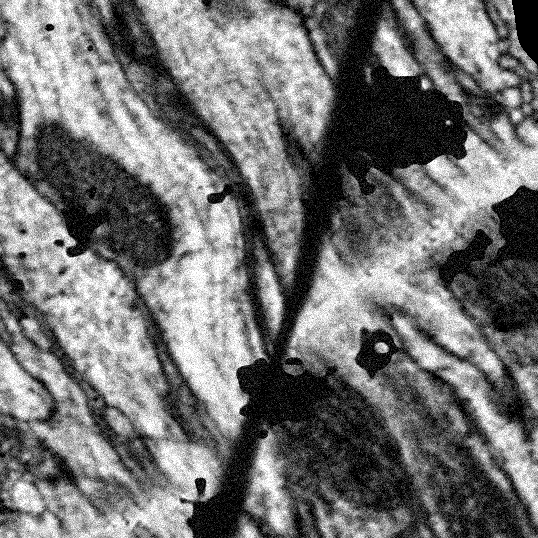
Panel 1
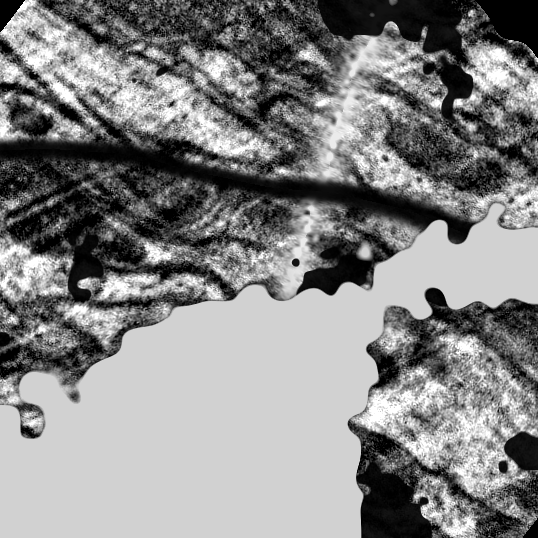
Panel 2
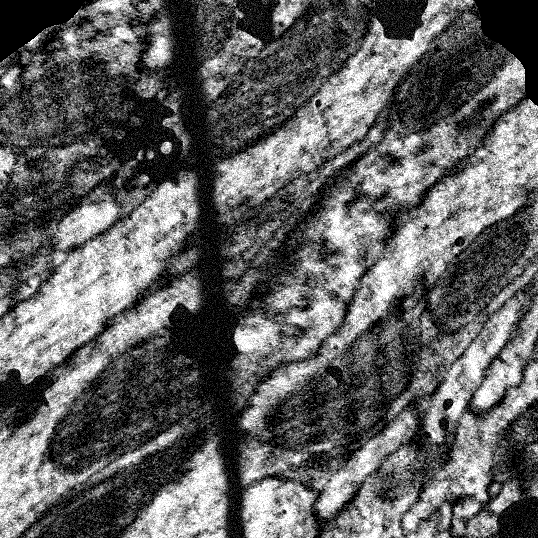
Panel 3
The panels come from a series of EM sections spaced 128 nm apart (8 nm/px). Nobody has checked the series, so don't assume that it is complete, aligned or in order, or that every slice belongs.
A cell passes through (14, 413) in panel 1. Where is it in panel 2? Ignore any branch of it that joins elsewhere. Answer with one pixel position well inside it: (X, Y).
(508, 75)

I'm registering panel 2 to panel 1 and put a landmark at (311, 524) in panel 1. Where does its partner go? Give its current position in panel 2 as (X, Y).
(67, 121)

